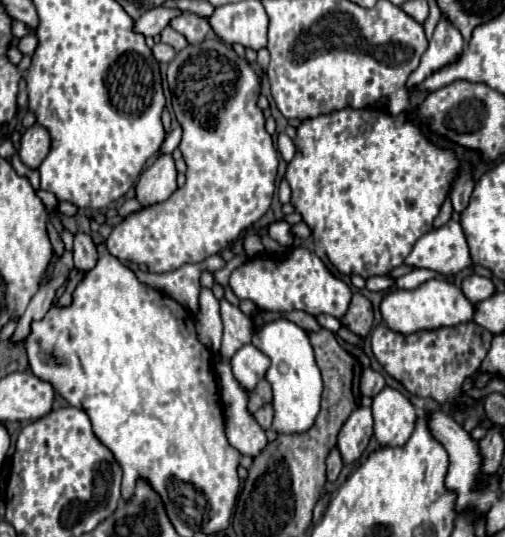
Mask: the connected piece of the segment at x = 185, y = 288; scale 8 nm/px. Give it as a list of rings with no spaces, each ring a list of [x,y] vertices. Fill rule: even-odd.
[[[215,254],[215,256],[209,256],[205,258],[203,262],[197,262],[197,264],[185,264],[177,270],[171,270],[171,272],[165,272],[165,274],[153,274],[153,272],[135,271],[140,282],[145,282],[153,288],[157,288],[159,292],[167,294],[169,298],[177,300],[181,306],[185,306],[189,312],[197,314],[199,310],[199,276],[203,270],[219,270],[225,266],[225,260]]]

